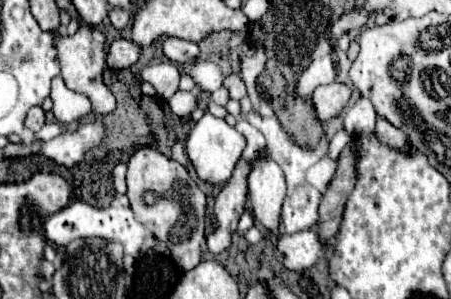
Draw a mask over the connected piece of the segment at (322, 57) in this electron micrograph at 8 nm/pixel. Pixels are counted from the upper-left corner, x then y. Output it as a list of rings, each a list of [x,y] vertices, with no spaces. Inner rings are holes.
[[[318,43],[311,53],[309,67],[301,73],[301,79],[295,85],[295,97],[309,99],[319,85],[327,85],[335,81],[335,65],[331,50],[325,51],[324,43]]]

